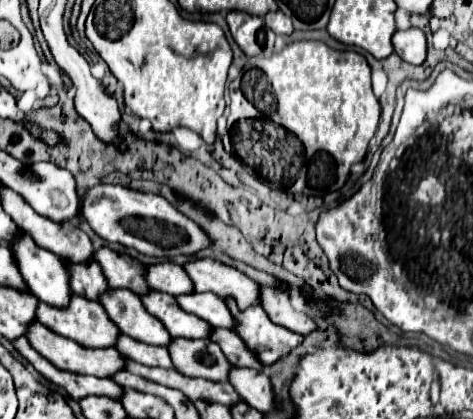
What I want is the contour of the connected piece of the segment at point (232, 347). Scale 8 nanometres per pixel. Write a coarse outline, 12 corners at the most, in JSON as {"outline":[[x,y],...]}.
{"outline":[[211,327],[209,339],[233,365],[263,365],[231,329]]}

